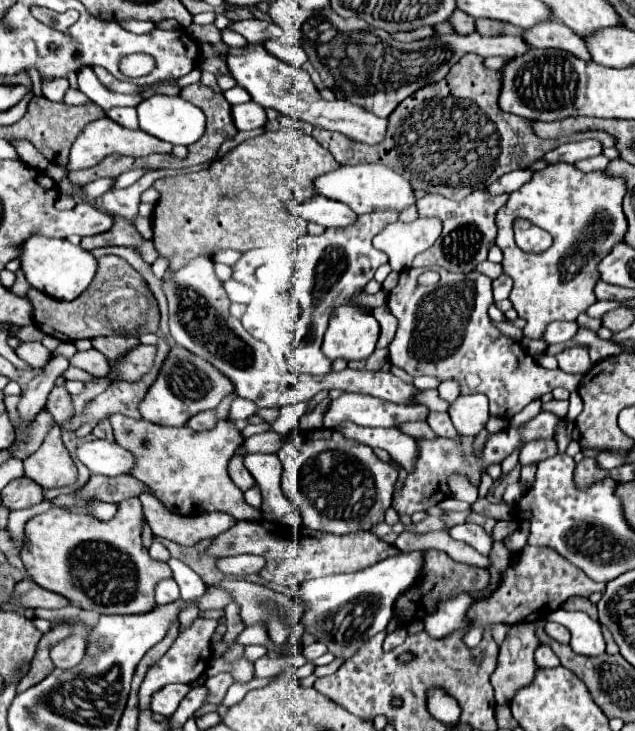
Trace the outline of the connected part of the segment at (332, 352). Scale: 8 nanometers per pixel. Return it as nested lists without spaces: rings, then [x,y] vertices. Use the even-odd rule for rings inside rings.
[[[340,306],[332,312],[328,330],[324,334],[322,352],[330,360],[364,360],[374,352],[378,336],[380,324],[374,316],[352,306]]]

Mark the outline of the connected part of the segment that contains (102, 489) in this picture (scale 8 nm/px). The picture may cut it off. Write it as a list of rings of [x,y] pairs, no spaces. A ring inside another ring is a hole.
[[[92,476],[80,492],[84,496],[96,496],[102,502],[122,502],[142,492],[148,492],[148,488],[132,476],[124,476],[124,478]]]

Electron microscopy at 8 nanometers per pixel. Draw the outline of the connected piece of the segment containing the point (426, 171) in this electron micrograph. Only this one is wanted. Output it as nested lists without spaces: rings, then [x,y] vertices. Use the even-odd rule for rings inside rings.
[[[464,54],[440,82],[428,84],[402,100],[388,116],[388,130],[382,142],[368,146],[354,142],[340,132],[316,128],[288,116],[280,116],[266,124],[266,130],[294,126],[300,132],[312,134],[326,150],[334,154],[340,164],[366,164],[376,162],[392,168],[414,188],[426,188],[432,194],[442,194],[450,200],[466,198],[472,190],[490,186],[492,180],[506,172],[528,168],[538,158],[558,148],[564,142],[584,140],[590,130],[544,140],[532,132],[532,120],[504,112],[498,106],[502,88],[502,74],[484,66],[484,58]]]

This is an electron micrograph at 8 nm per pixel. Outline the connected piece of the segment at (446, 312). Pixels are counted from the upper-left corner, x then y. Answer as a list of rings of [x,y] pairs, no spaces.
[[[406,268],[400,272],[398,286],[388,296],[388,308],[398,318],[398,332],[390,344],[390,362],[410,376],[434,376],[440,382],[456,380],[460,384],[460,394],[484,394],[490,402],[490,414],[512,418],[534,398],[540,398],[546,392],[552,392],[556,386],[568,388],[570,392],[578,388],[582,374],[566,374],[562,370],[546,370],[534,362],[534,358],[520,346],[516,340],[502,334],[490,320],[488,308],[494,304],[492,298],[492,280],[480,272],[470,274],[448,274],[440,272],[440,282],[436,286],[418,286],[416,278],[422,274],[422,268]]]

